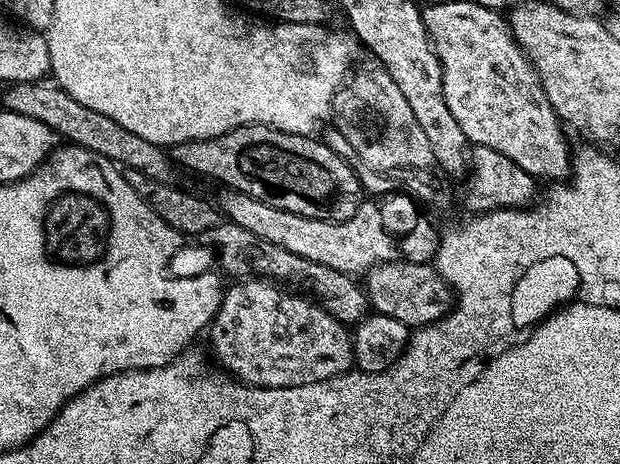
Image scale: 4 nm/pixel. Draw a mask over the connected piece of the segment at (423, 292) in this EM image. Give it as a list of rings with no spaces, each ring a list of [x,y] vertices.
[[[396,260],[377,264],[364,273],[363,287],[374,313],[387,318],[399,318],[399,322],[403,322],[411,330],[442,320],[455,307],[452,288],[437,273],[432,263],[416,264],[410,260]]]

